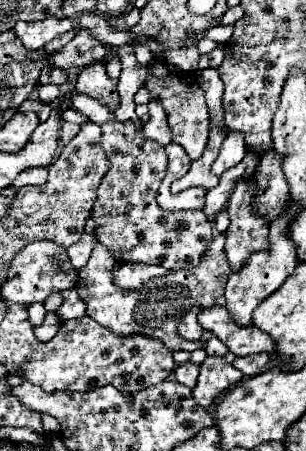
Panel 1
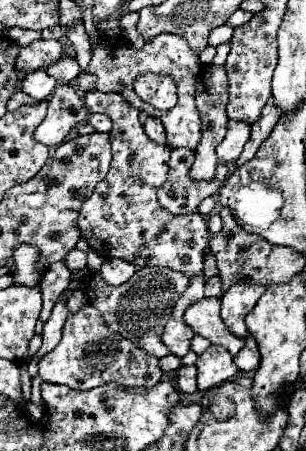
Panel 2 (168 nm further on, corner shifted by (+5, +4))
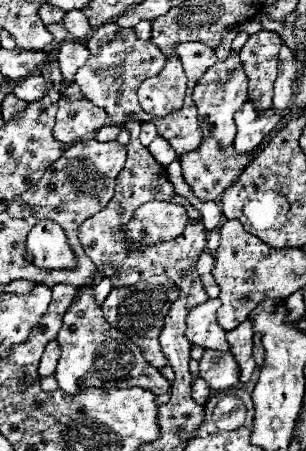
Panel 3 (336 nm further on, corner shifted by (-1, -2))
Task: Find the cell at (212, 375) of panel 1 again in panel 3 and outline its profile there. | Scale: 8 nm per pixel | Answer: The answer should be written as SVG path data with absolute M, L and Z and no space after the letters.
M204 350L200 360L200 378L204 378L212 390L228 390L236 386L240 370L236 370L232 352Z

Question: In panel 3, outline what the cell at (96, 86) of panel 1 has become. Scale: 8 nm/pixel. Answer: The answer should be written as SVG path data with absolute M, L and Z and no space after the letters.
M70 10L70 12L66 12L66 16L64 16L62 22L64 22L64 26L68 28L70 36L76 38L76 40L86 40L88 34L90 34L90 30L92 30L92 26L88 24L86 16L84 16L80 10Z

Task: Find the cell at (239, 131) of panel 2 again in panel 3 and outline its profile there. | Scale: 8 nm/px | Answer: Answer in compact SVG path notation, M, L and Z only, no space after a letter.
M246 102L234 116L238 132L236 132L236 140L234 140L234 148L240 154L248 154L254 152L262 140L276 130L278 122L282 120L282 112L276 112L272 106L264 112L260 112L254 102Z

